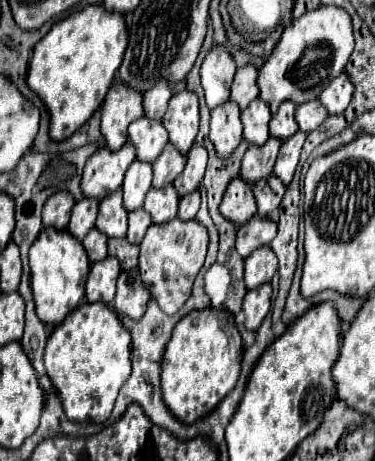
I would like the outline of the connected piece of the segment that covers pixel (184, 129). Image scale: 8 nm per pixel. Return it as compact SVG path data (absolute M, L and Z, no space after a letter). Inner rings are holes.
M185 90L177 92L163 118L165 128L169 128L169 142L181 152L187 154L195 142L199 130L199 102L197 94Z

